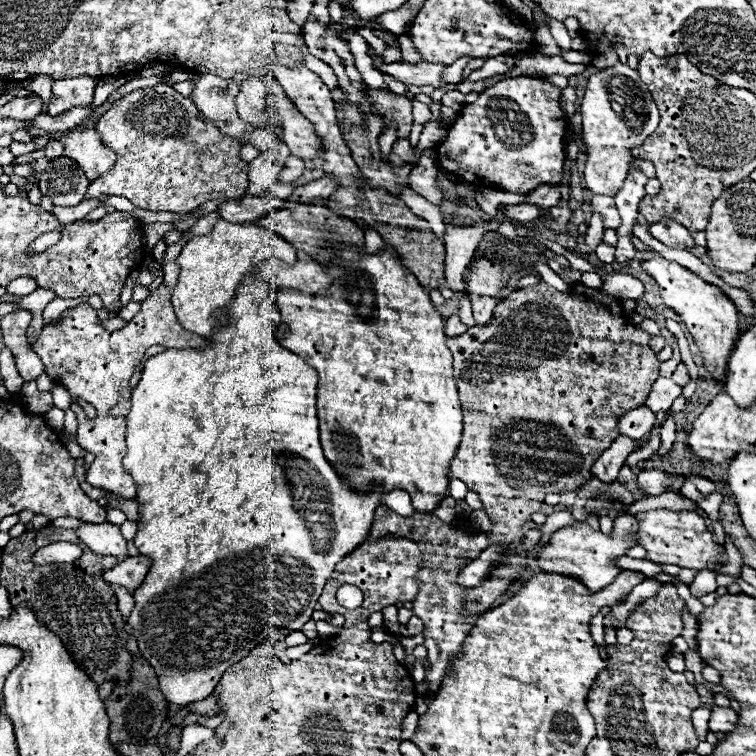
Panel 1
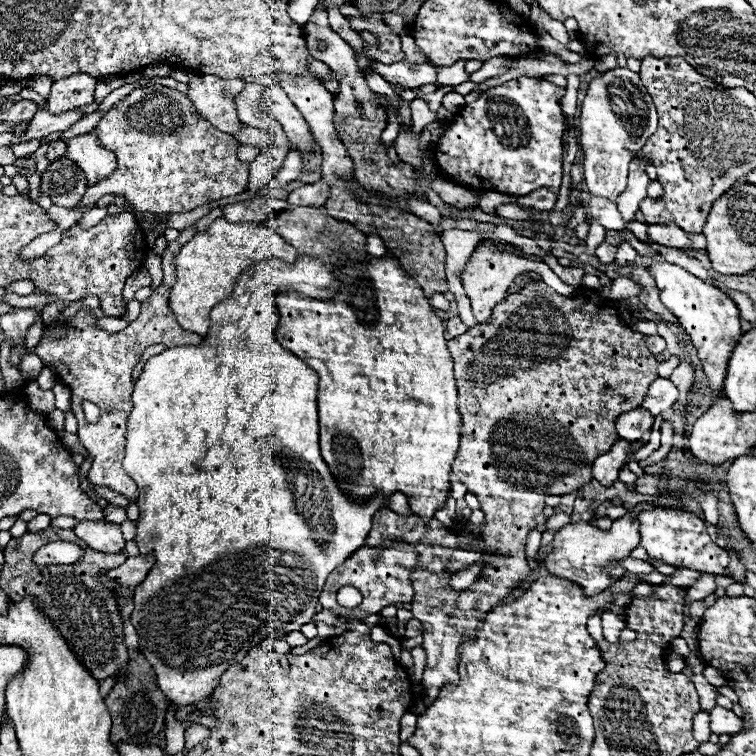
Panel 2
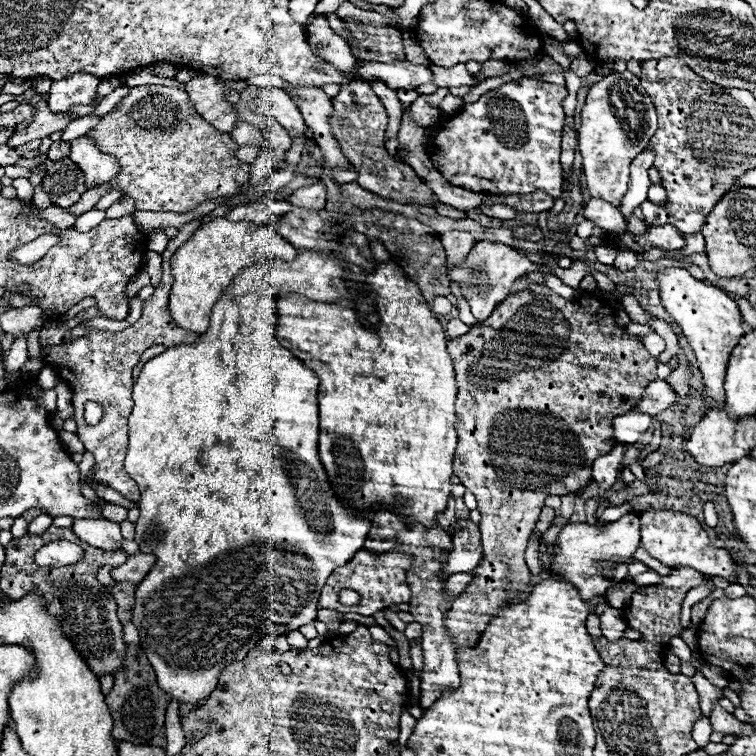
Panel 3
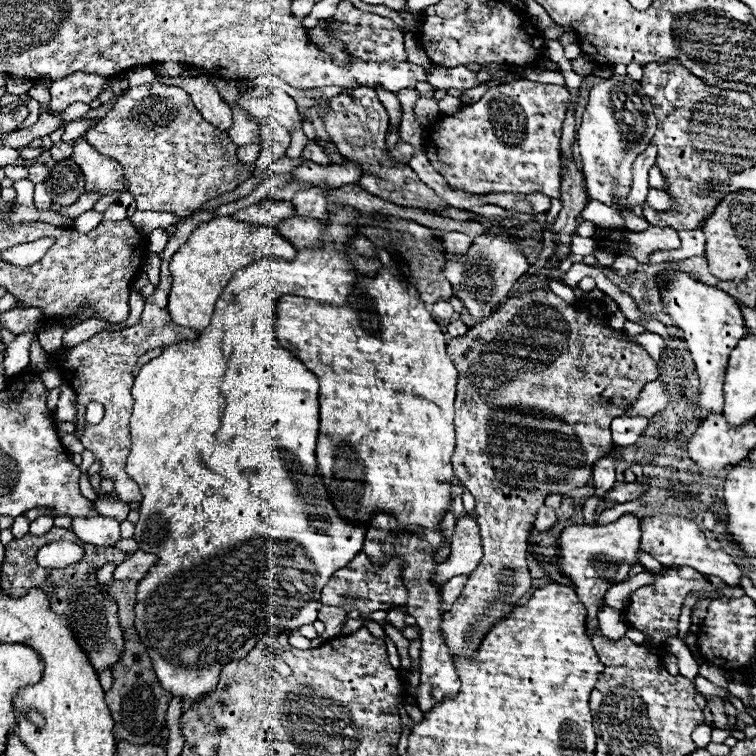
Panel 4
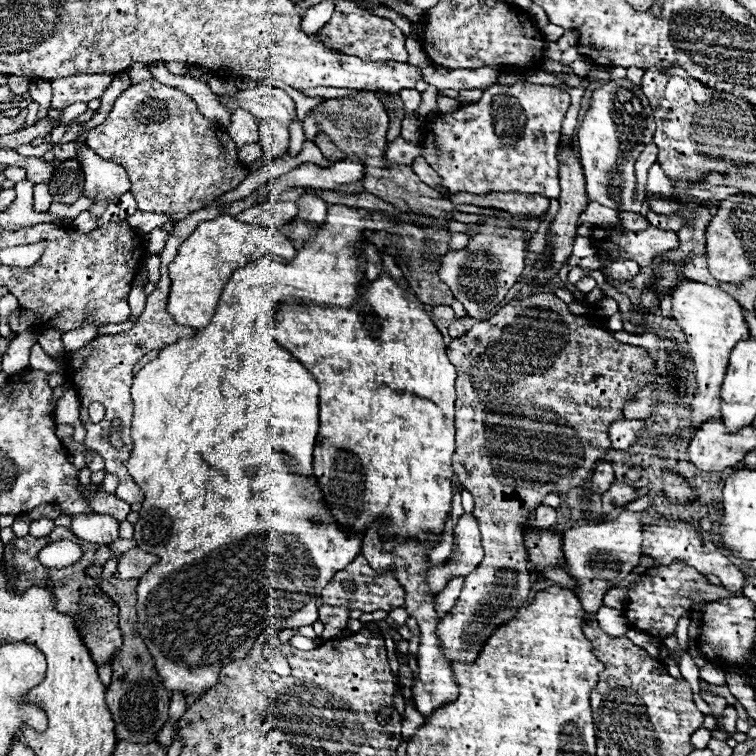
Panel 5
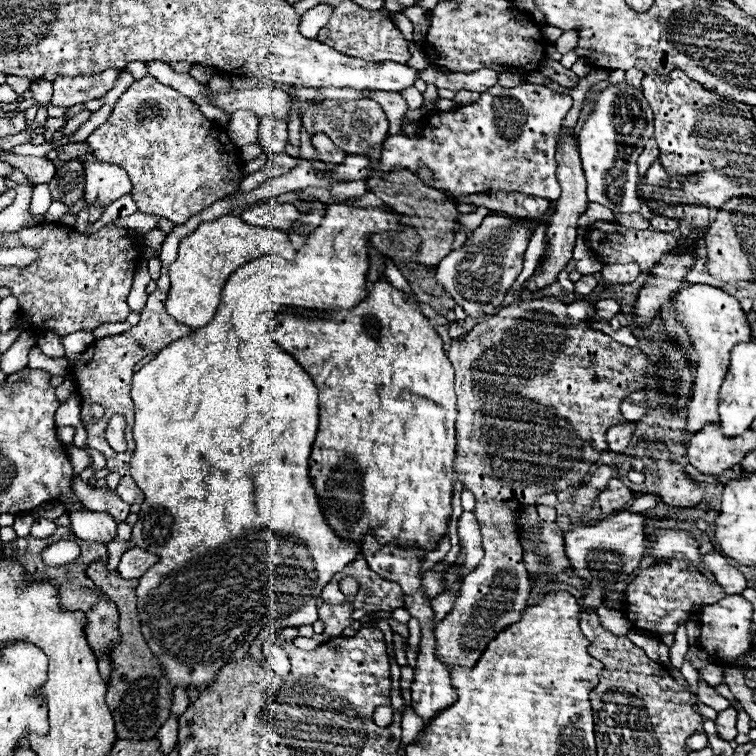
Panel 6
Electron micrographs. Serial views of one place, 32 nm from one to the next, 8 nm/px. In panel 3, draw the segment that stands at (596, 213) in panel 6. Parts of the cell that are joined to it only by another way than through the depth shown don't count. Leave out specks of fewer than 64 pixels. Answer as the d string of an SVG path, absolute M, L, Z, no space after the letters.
M590 200L584 208L584 218L592 220L596 226L608 232L624 232L626 230L626 220L618 208L612 204L606 204L604 200Z

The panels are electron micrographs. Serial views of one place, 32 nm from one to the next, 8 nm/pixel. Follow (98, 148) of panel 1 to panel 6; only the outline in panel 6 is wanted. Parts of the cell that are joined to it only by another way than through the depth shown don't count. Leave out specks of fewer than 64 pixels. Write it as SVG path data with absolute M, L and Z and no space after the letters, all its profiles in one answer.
M86 154L82 158L86 170L86 190L84 200L90 206L98 206L106 210L112 202L120 200L122 196L130 196L132 184L126 172L114 164L102 164L94 160L94 154Z

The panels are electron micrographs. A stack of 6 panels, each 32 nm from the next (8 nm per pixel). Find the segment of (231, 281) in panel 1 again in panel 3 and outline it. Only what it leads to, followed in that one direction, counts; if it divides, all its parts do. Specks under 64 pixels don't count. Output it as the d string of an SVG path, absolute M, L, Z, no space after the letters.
M214 218L200 226L190 240L178 248L172 256L172 292L170 292L170 314L174 322L186 330L202 334L210 324L210 314L222 292L234 280L238 270L244 270L266 256L278 256L294 260L298 250L288 244L272 226L258 226L248 222L230 222L228 218Z

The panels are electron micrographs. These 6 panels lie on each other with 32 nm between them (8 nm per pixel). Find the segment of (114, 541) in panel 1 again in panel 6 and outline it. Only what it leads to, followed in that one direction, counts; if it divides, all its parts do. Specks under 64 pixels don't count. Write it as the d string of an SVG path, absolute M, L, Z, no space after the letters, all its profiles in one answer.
M76 510L70 512L72 532L90 542L110 542L116 536L116 522L106 512L90 512L90 510Z

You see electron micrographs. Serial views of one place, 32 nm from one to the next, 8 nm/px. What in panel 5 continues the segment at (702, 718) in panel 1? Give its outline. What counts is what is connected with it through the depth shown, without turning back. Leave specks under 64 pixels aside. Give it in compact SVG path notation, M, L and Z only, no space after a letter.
M701 727L692 734L690 742L694 744L694 748L696 748L696 750L702 750L702 748L707 748L710 738L711 732L704 727Z

